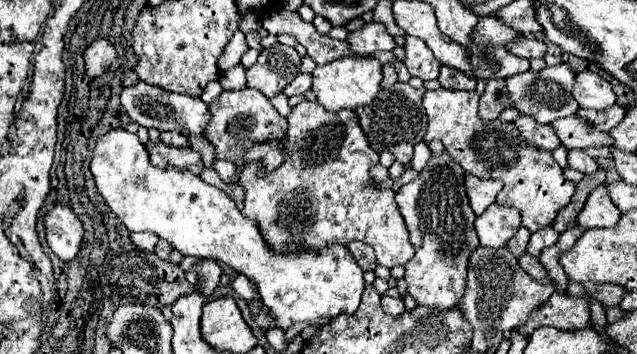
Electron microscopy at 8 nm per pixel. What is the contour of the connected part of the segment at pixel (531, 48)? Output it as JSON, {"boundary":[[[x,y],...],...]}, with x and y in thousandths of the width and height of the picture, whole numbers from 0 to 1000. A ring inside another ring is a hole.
{"boundary":[[[815,105],[815,110],[802,116],[802,121],[796,121],[796,144],[802,144],[812,161],[837,167],[837,161],[852,161],[859,133],[849,116],[837,110],[837,105],[821,105],[821,110]]]}

